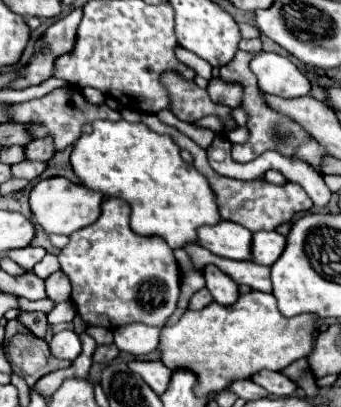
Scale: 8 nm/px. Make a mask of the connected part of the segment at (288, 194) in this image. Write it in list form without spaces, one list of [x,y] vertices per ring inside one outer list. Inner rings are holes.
[[[143,113],[141,115],[141,123],[145,123],[151,131],[155,133],[165,133],[169,135],[175,145],[179,149],[185,149],[193,155],[193,165],[195,169],[207,177],[213,193],[215,193],[215,199],[217,199],[217,205],[219,205],[219,215],[221,219],[227,219],[227,221],[233,221],[233,223],[239,223],[243,227],[247,227],[251,233],[255,231],[273,231],[277,225],[281,223],[289,223],[291,217],[299,211],[309,211],[313,207],[313,201],[309,199],[309,195],[305,193],[305,189],[301,189],[301,185],[297,183],[283,183],[283,185],[273,185],[269,181],[261,181],[261,179],[251,179],[251,181],[237,181],[237,179],[231,179],[231,177],[221,177],[219,173],[215,173],[209,163],[207,163],[207,153],[205,149],[201,149],[197,143],[193,143],[189,137],[181,135],[175,127],[167,127],[163,125],[157,115],[151,115],[151,113]]]

